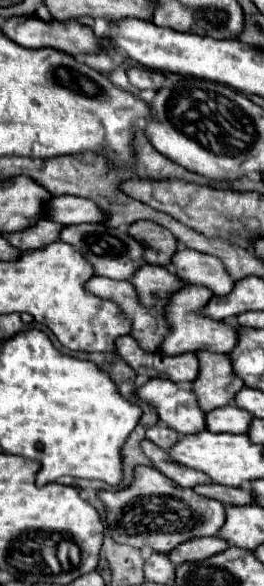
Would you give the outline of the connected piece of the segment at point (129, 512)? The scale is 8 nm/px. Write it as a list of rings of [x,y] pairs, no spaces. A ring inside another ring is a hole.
[[[138,465],[132,483],[120,491],[98,491],[98,499],[106,507],[106,527],[114,541],[132,547],[150,547],[152,551],[168,553],[176,545],[192,537],[216,535],[224,523],[224,507],[216,499],[196,495],[164,477],[160,471]]]

